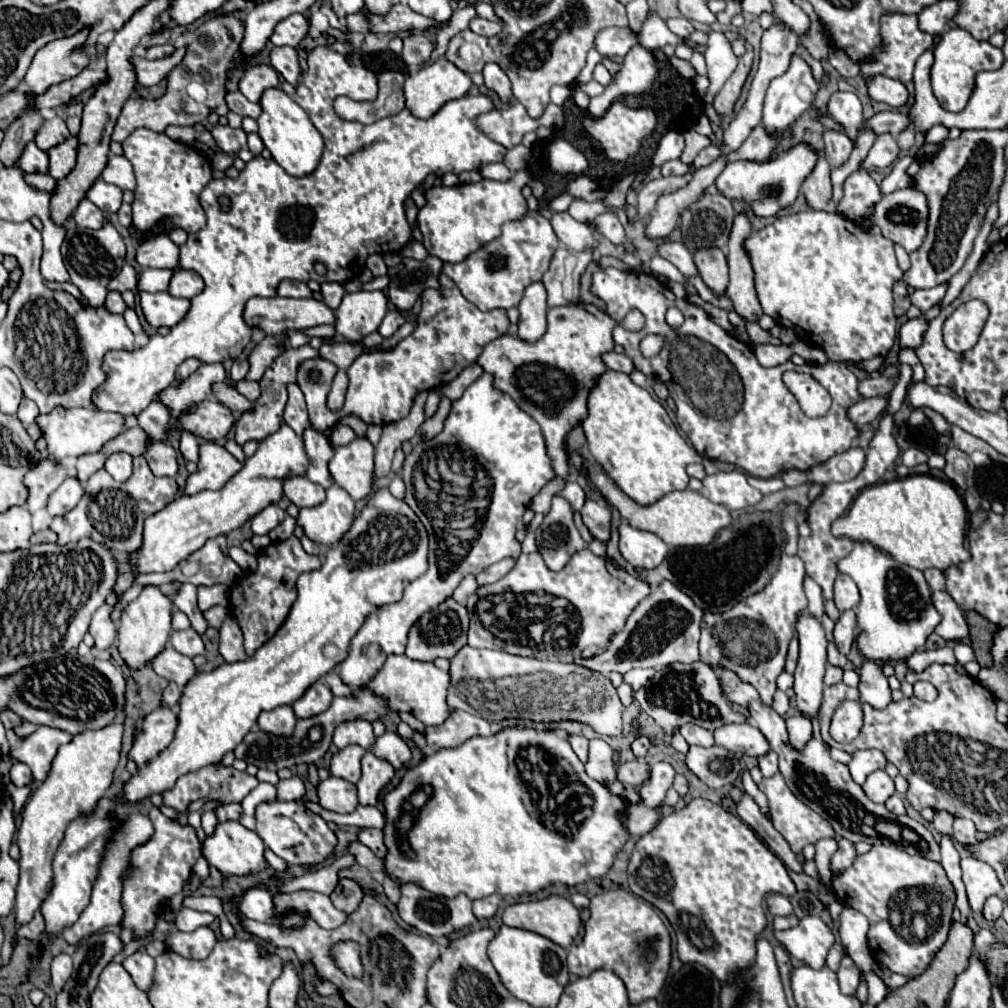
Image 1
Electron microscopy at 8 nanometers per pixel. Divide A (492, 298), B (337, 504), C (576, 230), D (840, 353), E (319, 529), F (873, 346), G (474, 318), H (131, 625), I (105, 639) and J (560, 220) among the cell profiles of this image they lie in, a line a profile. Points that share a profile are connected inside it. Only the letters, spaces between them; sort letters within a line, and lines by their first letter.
A
B E
C J
D F
G
H
I

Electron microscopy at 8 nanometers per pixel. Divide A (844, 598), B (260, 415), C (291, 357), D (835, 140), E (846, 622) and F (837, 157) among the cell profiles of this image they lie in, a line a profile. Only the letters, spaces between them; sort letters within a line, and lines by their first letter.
A
B C
D F
E

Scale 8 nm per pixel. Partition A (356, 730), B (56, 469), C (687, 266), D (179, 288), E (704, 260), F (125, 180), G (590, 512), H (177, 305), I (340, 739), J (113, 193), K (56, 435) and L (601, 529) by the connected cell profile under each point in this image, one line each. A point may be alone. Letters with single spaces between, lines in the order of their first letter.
A I
B
C
D
E
F
G L
H
J
K

